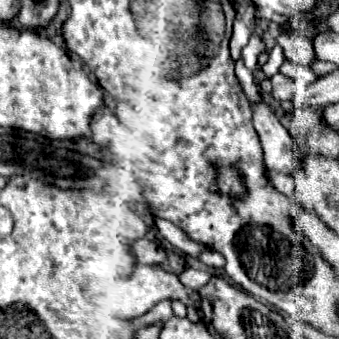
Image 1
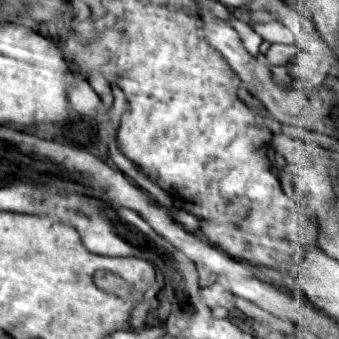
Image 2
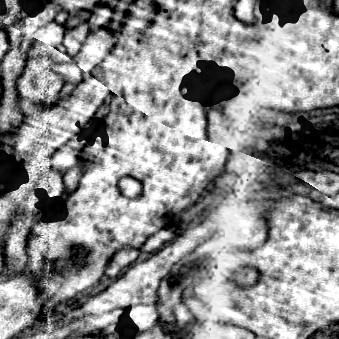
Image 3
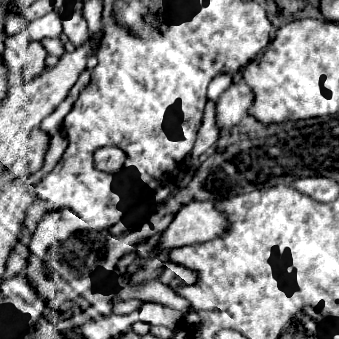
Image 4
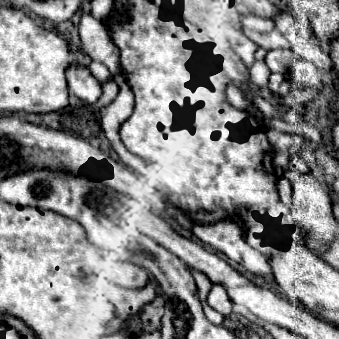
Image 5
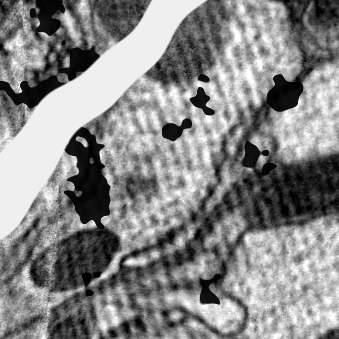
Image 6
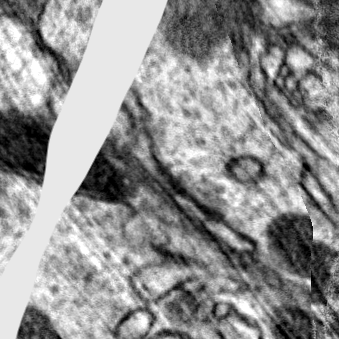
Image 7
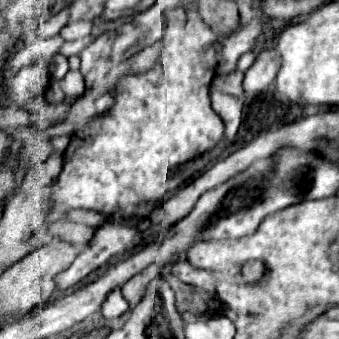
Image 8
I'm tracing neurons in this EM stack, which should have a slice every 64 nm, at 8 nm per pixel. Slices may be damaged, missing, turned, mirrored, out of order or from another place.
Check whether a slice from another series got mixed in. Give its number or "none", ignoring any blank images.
none

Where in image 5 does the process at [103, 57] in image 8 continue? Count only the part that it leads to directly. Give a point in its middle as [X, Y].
[241, 46]

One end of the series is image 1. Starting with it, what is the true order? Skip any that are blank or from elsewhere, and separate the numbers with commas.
1, 6, 7, 4, 3, 2, 5, 8

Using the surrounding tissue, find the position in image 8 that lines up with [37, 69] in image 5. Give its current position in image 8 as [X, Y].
[305, 63]

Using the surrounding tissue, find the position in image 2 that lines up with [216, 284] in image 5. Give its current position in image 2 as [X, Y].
[220, 277]

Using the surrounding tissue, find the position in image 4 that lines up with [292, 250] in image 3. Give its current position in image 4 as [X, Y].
[264, 241]

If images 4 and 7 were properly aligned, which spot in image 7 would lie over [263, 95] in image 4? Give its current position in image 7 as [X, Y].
[36, 85]

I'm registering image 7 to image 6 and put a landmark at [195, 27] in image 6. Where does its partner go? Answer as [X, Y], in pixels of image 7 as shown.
[175, 9]

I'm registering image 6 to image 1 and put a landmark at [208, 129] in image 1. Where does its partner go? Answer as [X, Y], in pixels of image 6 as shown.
[141, 134]

